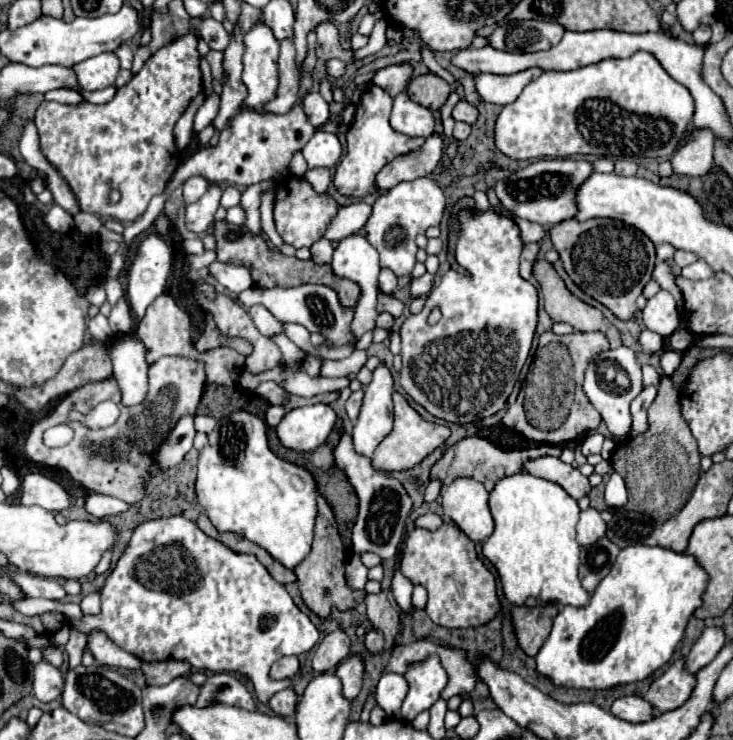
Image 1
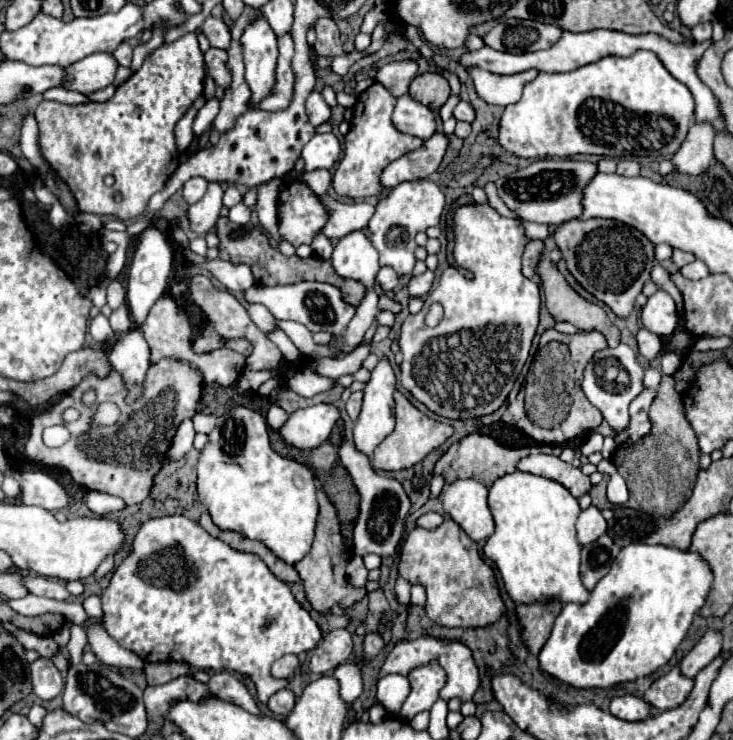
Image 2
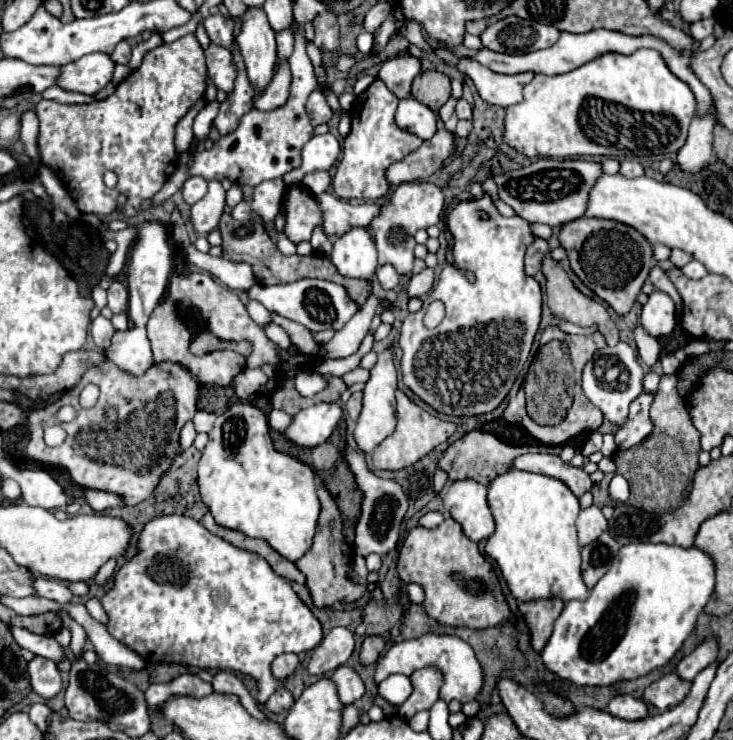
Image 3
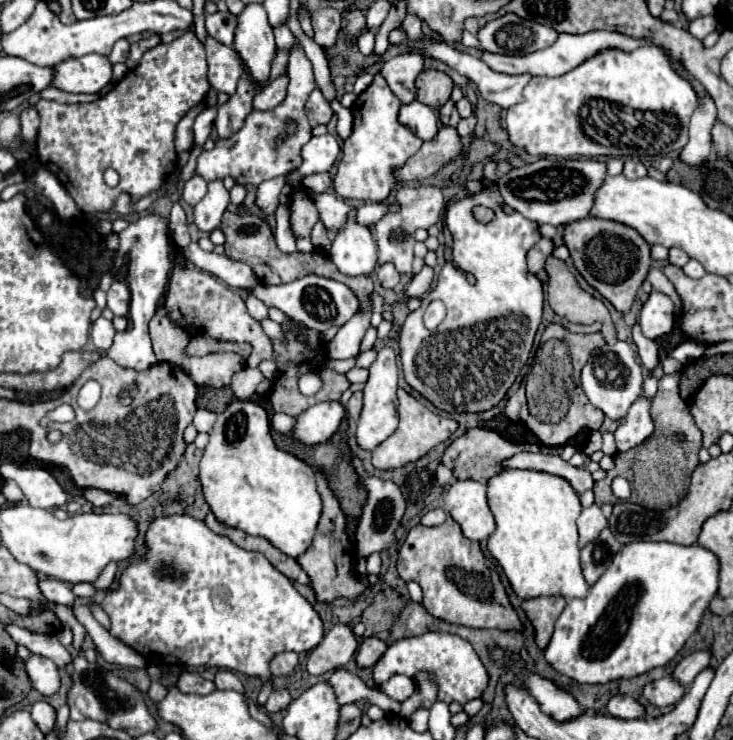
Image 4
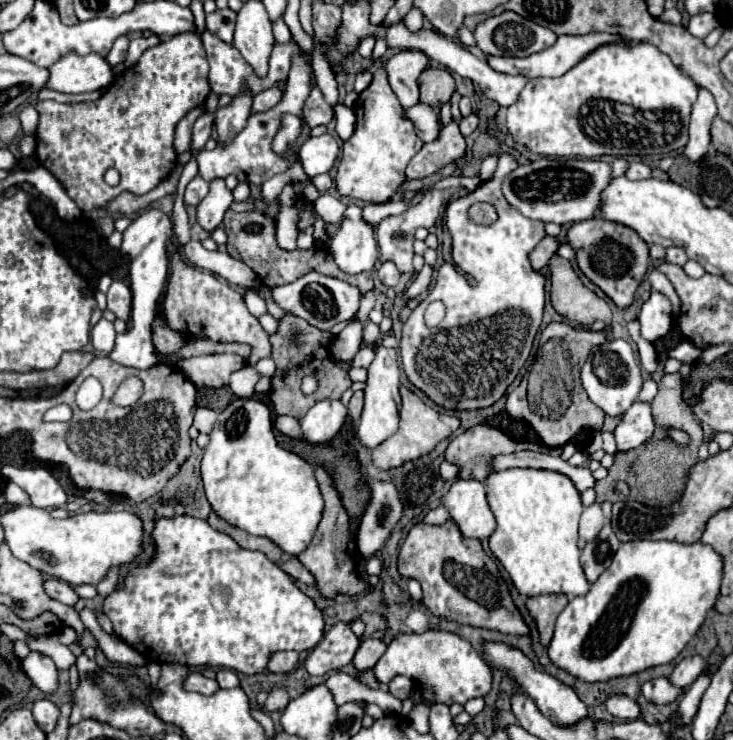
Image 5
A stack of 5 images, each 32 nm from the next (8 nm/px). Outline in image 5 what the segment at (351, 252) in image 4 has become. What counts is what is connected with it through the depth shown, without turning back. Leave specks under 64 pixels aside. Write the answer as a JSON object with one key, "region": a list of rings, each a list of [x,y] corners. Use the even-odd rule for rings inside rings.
{"region":[[[348,206],[344,222],[336,236],[330,240],[328,248],[336,266],[346,274],[370,272],[378,260],[374,228],[360,218],[360,212],[360,206]]]}

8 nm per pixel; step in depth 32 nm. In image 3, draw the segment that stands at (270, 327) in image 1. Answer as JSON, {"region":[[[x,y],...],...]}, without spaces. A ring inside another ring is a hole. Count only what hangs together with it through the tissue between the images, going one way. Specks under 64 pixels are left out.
{"region":[[[250,300],[248,302],[248,314],[250,314],[250,318],[258,324],[258,326],[262,326],[262,328],[266,328],[270,322],[272,322],[272,318],[270,318],[270,312],[260,304],[260,302],[256,302],[256,300]]]}

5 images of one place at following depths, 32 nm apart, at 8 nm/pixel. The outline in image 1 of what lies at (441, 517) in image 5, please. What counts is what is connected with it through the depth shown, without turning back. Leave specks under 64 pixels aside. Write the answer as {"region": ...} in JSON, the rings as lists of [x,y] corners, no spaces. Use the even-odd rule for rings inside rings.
{"region":[[[424,514],[424,516],[420,516],[420,518],[416,518],[416,522],[414,522],[418,528],[426,528],[426,530],[438,530],[444,522],[442,522],[442,518],[438,516],[438,514]]]}

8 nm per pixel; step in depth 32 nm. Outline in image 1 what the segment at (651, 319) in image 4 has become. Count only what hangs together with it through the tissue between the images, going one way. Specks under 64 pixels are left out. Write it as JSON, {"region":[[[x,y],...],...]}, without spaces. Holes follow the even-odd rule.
{"region":[[[660,290],[654,298],[648,300],[642,316],[644,316],[646,328],[664,338],[668,338],[680,324],[676,302],[674,302],[672,294],[664,292],[664,290]]]}

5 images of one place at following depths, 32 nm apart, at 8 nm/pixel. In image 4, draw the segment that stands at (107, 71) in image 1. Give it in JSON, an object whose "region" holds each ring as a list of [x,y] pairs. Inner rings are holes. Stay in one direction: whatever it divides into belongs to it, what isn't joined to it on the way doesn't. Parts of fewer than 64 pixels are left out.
{"region":[[[88,54],[54,66],[52,86],[64,92],[98,94],[106,84],[110,84],[110,80],[112,80],[112,64],[108,56]]]}

